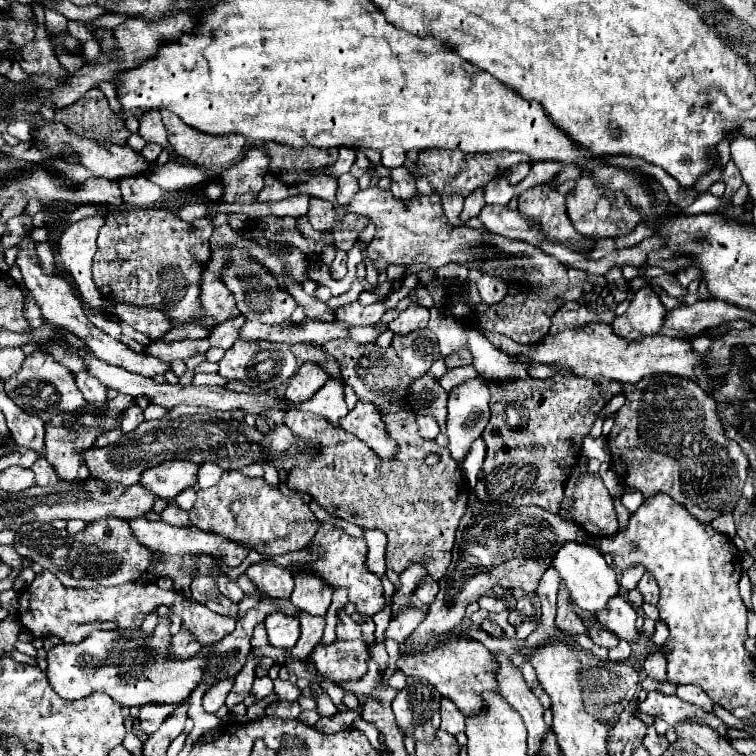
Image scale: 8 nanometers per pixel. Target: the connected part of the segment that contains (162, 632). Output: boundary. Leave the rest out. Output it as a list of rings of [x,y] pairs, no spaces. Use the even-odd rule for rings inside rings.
[[[160,618],[160,624],[152,634],[136,632],[134,636],[122,636],[120,630],[92,632],[78,644],[60,644],[50,648],[46,656],[46,676],[56,694],[68,700],[84,698],[92,692],[106,692],[114,702],[128,708],[150,702],[182,702],[198,686],[202,678],[204,656],[210,652],[210,646],[202,648],[198,656],[186,662],[168,662],[168,644],[170,618]],[[140,642],[154,642],[154,650]]]

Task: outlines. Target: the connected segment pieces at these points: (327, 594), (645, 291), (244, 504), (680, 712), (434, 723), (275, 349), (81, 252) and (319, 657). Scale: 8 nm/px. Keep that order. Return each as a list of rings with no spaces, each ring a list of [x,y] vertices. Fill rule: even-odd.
[[[298,572],[294,574],[294,590],[290,600],[294,606],[312,616],[324,616],[332,600],[332,590],[318,576],[310,572]]]
[[[646,286],[632,296],[628,310],[614,318],[612,328],[628,340],[636,340],[640,334],[656,334],[662,328],[664,312],[666,308],[658,294]]]
[[[224,472],[216,486],[198,490],[196,502],[188,514],[196,528],[216,532],[216,536],[228,536],[228,540],[236,540],[238,544],[250,548],[250,552],[258,552],[268,558],[304,548],[320,524],[308,502],[302,498],[286,496],[264,478],[248,478],[240,472]]]
[[[648,692],[648,698],[638,704],[638,710],[644,714],[650,714],[654,718],[662,718],[670,726],[676,722],[682,722],[682,720],[702,722],[702,724],[712,726],[720,736],[726,738],[726,734],[724,734],[726,724],[722,720],[718,720],[712,712],[704,712],[702,708],[680,700],[678,696],[668,696],[662,692]]]
[[[408,678],[404,690],[392,702],[404,736],[412,736],[416,742],[432,742],[440,728],[440,700],[442,696],[430,684]]]
[[[236,340],[234,346],[226,350],[224,358],[218,364],[220,364],[220,372],[218,372],[220,376],[228,380],[242,380],[246,386],[260,388],[260,390],[268,390],[268,388],[284,384],[298,368],[296,356],[292,354],[288,344],[264,342],[264,340],[254,340],[254,342]]]
[[[88,216],[88,218],[82,218],[78,220],[76,224],[72,224],[70,228],[64,230],[64,234],[60,236],[60,242],[58,242],[58,258],[60,258],[60,264],[64,268],[64,272],[72,278],[82,302],[90,308],[90,310],[106,310],[106,302],[104,298],[100,296],[94,280],[92,280],[92,258],[96,254],[96,236],[98,236],[98,230],[102,228],[104,224],[104,218],[100,216]]]
[[[360,640],[360,652],[354,642],[332,642],[332,644],[318,644],[312,650],[312,660],[316,670],[330,682],[348,682],[360,680],[368,670],[370,652],[368,646]]]

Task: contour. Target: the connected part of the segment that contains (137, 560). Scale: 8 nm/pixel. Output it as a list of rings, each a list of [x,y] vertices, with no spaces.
[[[100,518],[86,524],[86,528],[76,534],[68,534],[68,530],[58,530],[50,524],[28,524],[16,530],[14,548],[20,556],[40,564],[70,588],[126,584],[138,580],[146,572],[152,572],[166,560],[166,554],[152,552],[138,544],[130,532],[128,522],[120,518]]]

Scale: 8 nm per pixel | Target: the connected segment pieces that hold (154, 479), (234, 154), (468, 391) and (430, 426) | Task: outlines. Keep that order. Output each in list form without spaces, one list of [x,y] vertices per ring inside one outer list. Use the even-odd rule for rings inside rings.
[[[166,460],[154,468],[148,468],[140,476],[140,484],[160,498],[172,500],[184,488],[196,484],[198,464],[190,460]]]
[[[160,110],[160,116],[172,148],[190,162],[208,168],[220,168],[236,162],[246,148],[246,138],[240,134],[208,136],[206,132],[196,132],[194,128],[188,128],[188,124],[184,124],[172,112]]]
[[[480,378],[456,386],[448,396],[448,450],[456,462],[462,462],[472,442],[482,434],[490,420],[490,392]],[[460,432],[468,432],[468,438]]]
[[[432,416],[418,418],[416,424],[418,424],[418,434],[420,434],[422,438],[426,438],[426,440],[434,440],[436,434],[440,432],[440,428],[438,428],[438,424],[436,424],[436,420],[434,420]]]

